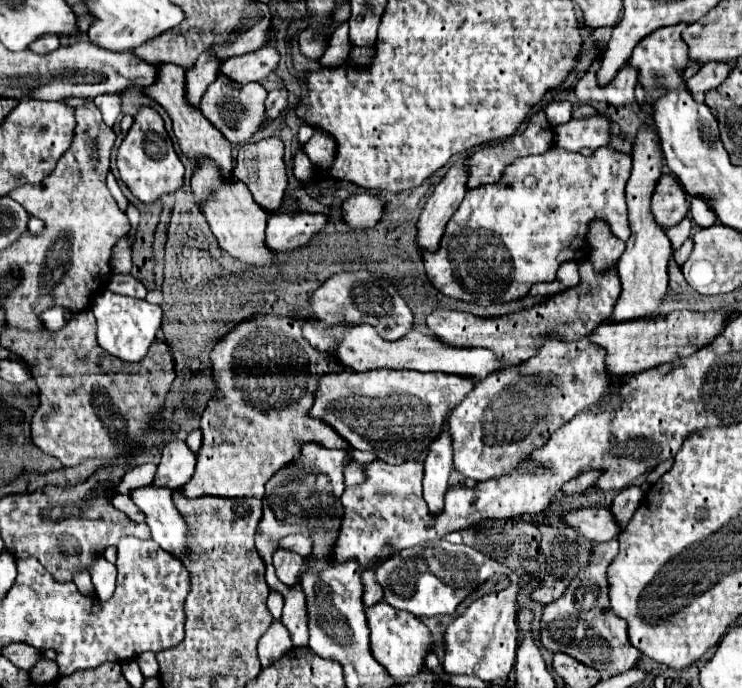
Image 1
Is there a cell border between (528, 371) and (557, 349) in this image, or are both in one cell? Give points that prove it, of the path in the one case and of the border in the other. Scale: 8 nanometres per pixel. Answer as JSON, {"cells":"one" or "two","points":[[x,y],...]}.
{"cells":"one","points":[[546,355]]}

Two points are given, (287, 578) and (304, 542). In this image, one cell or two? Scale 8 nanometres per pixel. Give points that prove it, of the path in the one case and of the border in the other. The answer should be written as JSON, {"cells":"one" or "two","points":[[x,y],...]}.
{"cells":"two","points":[[279,547],[286,548],[291,552],[296,552],[297,554],[299,554],[299,556],[302,556],[306,560]]}

